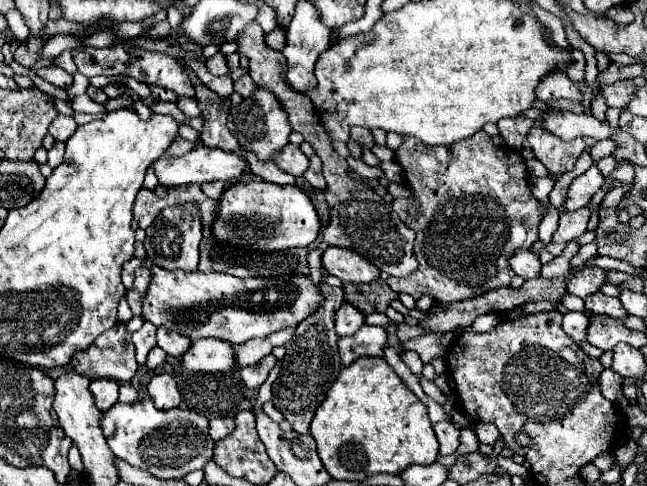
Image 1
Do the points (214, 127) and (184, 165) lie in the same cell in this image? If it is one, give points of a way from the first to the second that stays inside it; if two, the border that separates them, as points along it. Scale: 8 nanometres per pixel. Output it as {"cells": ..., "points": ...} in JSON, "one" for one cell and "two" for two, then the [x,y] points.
{"cells":"two","points":[[199,139],[209,148],[218,148],[225,152],[231,152],[231,154],[236,154],[239,158],[246,161]]}

